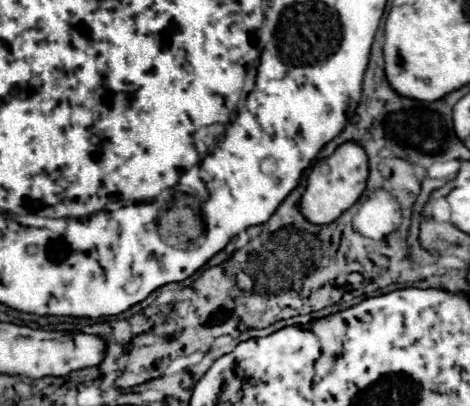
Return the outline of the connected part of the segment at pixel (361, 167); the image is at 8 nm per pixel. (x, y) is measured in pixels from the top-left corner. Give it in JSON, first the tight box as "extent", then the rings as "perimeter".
{"extent":[300,143,368,225],"perimeter":[[[342,143],[328,159],[324,159],[328,167],[322,167],[324,171],[320,183],[306,183],[306,191],[300,201],[300,211],[302,215],[316,225],[332,223],[338,219],[346,209],[350,209],[362,191],[366,189],[366,179],[368,179],[368,157],[366,151],[358,143]]]}

